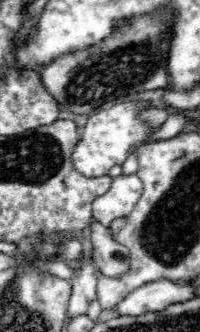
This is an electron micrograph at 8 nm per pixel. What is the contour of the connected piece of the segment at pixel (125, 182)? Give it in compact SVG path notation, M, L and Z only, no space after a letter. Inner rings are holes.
M117 176L107 194L95 198L93 218L103 226L109 226L113 220L129 216L143 192L143 182L139 176Z

